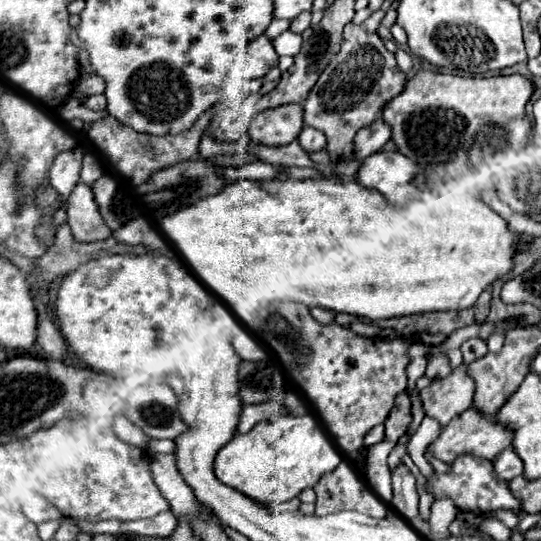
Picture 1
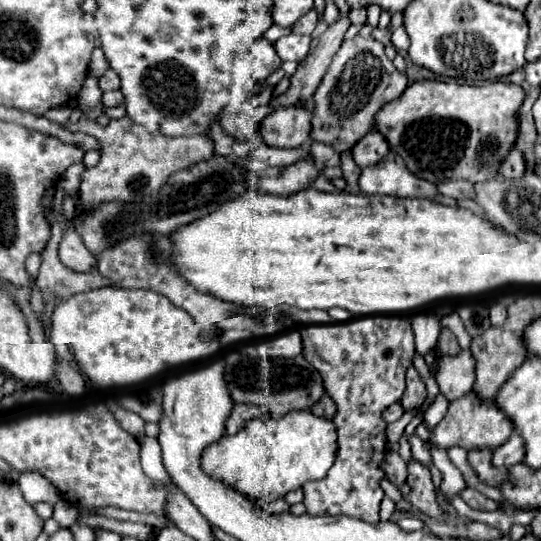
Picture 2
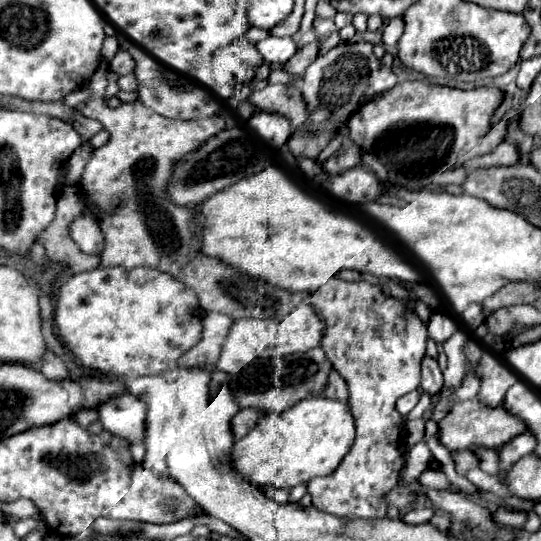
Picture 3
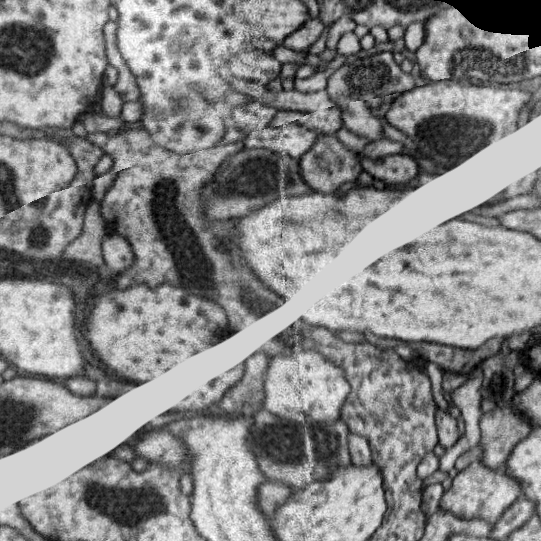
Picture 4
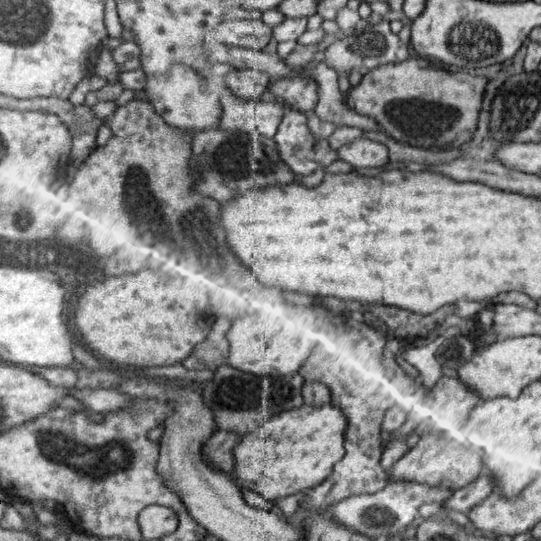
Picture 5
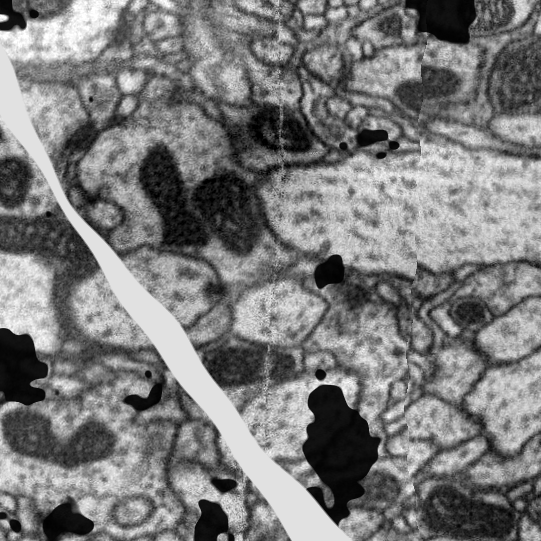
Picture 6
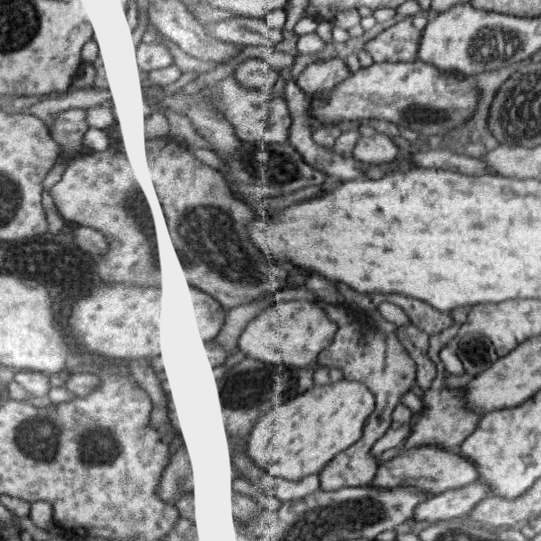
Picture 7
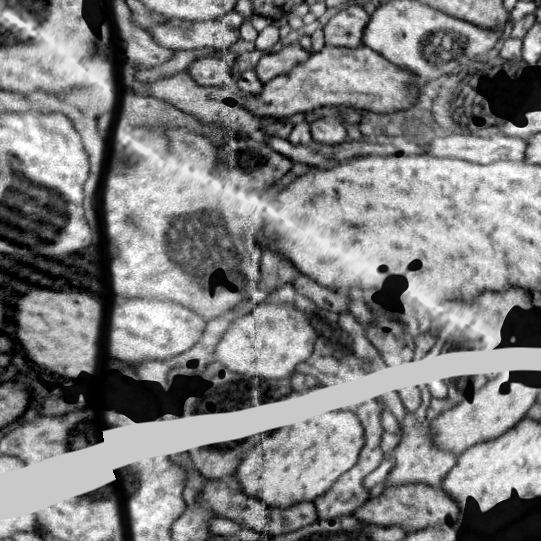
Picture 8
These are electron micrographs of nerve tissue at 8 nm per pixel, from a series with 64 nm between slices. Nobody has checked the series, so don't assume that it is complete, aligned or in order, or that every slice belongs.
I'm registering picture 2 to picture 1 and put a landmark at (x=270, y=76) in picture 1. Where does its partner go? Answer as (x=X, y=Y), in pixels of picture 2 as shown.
(x=278, y=82)

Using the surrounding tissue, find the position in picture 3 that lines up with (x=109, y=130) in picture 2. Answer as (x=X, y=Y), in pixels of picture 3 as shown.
(x=117, y=113)

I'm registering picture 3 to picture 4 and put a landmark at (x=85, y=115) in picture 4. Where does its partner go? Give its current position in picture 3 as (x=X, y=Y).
(x=86, y=87)

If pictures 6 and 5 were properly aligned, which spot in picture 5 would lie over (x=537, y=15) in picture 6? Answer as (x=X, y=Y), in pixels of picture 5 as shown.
(x=526, y=47)

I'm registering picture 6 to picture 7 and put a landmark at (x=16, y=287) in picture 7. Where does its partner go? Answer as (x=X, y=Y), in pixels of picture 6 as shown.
(x=29, y=266)

